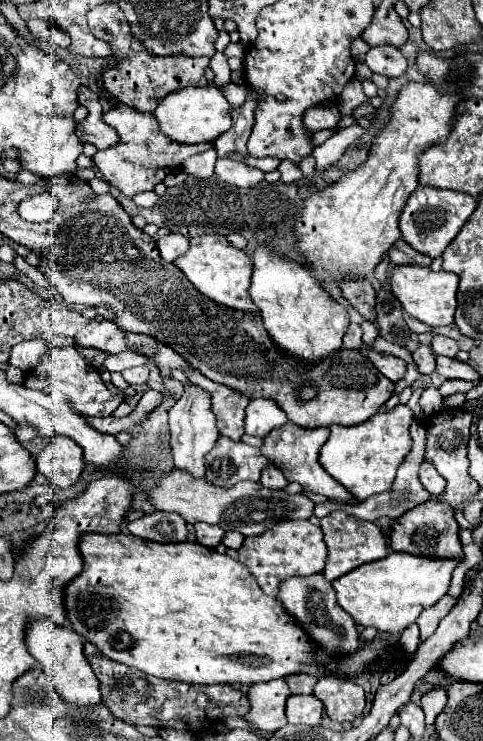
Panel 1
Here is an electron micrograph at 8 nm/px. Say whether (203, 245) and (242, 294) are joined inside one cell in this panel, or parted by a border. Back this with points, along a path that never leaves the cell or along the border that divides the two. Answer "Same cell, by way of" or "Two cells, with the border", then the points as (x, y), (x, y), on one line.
Same cell, by way of (215, 266)

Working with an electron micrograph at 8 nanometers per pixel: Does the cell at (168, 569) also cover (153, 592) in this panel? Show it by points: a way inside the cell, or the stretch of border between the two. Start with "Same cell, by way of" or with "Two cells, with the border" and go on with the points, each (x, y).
Same cell, by way of (166, 583)

